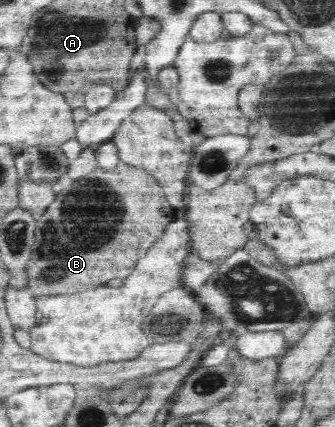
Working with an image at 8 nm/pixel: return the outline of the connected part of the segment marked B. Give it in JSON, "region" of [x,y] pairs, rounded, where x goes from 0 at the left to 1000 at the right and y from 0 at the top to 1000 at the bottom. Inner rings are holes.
{"region":[[[352,382],[334,400],[287,396],[275,410],[257,410],[209,433],[215,438],[194,433],[182,450],[164,454],[164,468],[143,480],[131,504],[110,511],[101,569],[78,616],[78,672],[107,696],[239,686],[316,667],[328,653],[376,653],[376,644],[388,644],[406,625],[406,611],[430,602],[436,588],[484,555],[484,536],[519,518],[519,489],[507,489],[484,438],[418,391]]]}

